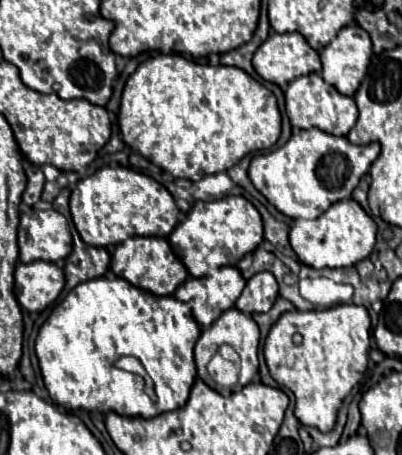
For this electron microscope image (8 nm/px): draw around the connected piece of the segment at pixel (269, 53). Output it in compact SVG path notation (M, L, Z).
M270 32L268 40L254 52L252 64L260 78L274 82L280 88L284 88L296 76L318 72L322 68L318 52L300 32Z

